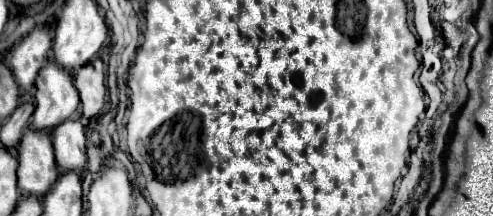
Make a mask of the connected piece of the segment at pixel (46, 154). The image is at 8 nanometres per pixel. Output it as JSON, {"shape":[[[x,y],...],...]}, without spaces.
{"shape":[[[28,127],[18,147],[18,187],[22,195],[44,197],[58,179],[58,167],[50,133],[36,133]]]}

